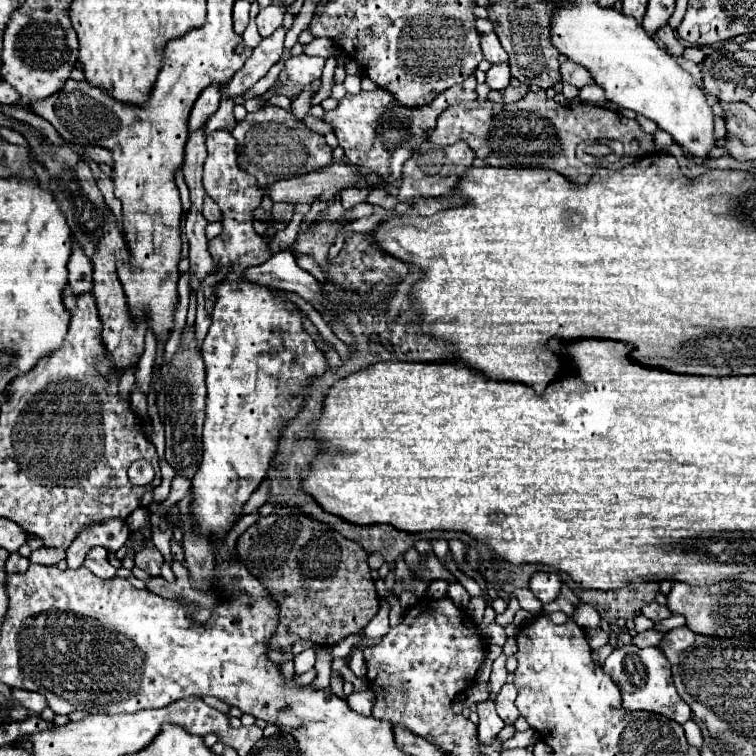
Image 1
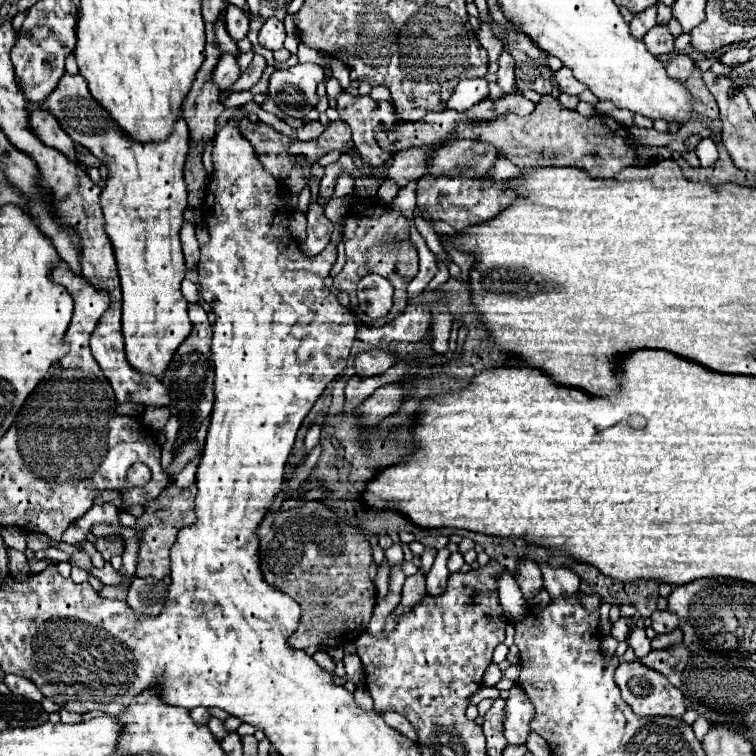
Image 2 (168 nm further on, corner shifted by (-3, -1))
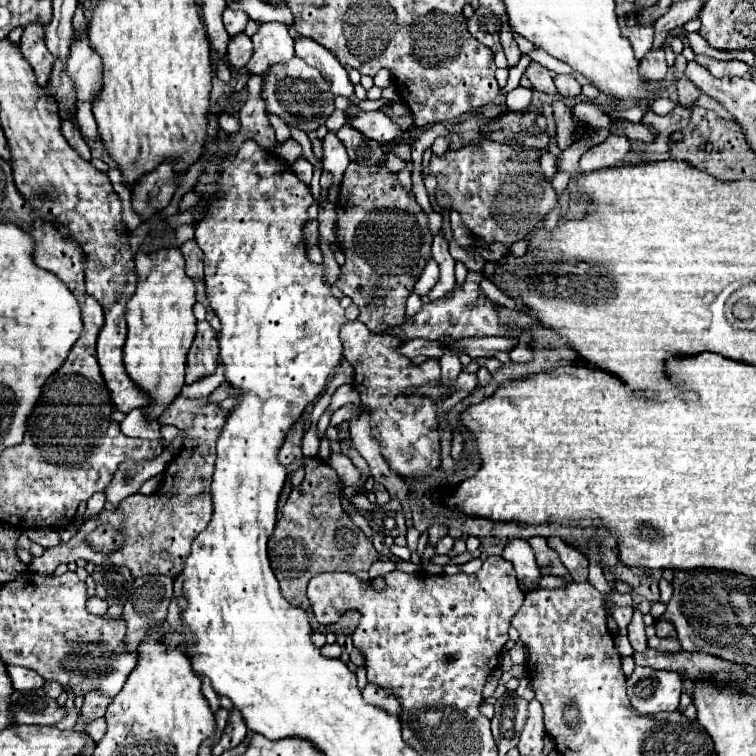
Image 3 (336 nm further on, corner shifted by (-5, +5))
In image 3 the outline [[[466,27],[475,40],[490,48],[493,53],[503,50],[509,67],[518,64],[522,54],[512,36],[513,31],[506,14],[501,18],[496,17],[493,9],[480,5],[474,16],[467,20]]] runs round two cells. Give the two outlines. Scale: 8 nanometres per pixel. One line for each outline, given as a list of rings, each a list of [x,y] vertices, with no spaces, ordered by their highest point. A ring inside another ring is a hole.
[[[480,5],[476,8],[474,16],[467,20],[466,27],[475,40],[493,53],[503,50],[500,41],[501,19],[495,16],[495,11],[490,7]]]
[[[503,15],[501,19],[501,32],[500,32],[500,41],[509,67],[515,67],[518,64],[518,60],[522,56],[518,44],[516,44],[514,36],[512,36],[513,31],[509,24],[509,19],[507,15]]]

